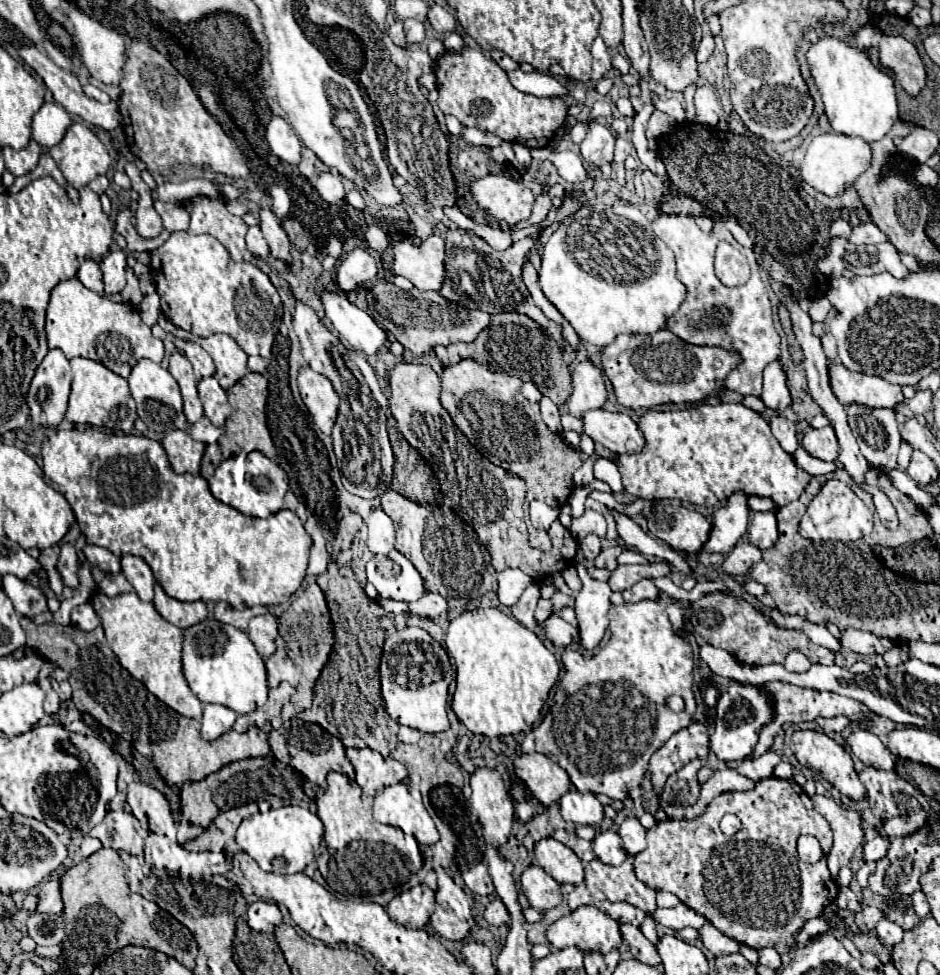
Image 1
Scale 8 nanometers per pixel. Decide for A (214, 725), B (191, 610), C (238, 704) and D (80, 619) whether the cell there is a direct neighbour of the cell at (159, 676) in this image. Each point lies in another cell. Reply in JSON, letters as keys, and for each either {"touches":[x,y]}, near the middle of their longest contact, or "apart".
{"A":{"touches":[202,711]},"B":{"touches":[164,617]},"C":{"touches":[183,673]},"D":{"touches":[96,614]}}

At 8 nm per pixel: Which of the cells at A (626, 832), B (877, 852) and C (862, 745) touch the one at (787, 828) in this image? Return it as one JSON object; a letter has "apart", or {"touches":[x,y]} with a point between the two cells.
{"A":{"touches":[645,842]},"B":"apart","C":"apart"}

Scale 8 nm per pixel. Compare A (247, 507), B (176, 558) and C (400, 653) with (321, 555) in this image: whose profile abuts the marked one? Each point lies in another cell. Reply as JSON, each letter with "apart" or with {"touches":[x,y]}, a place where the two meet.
{"A":"apart","B":{"touches":[310,549]},"C":"apart"}

